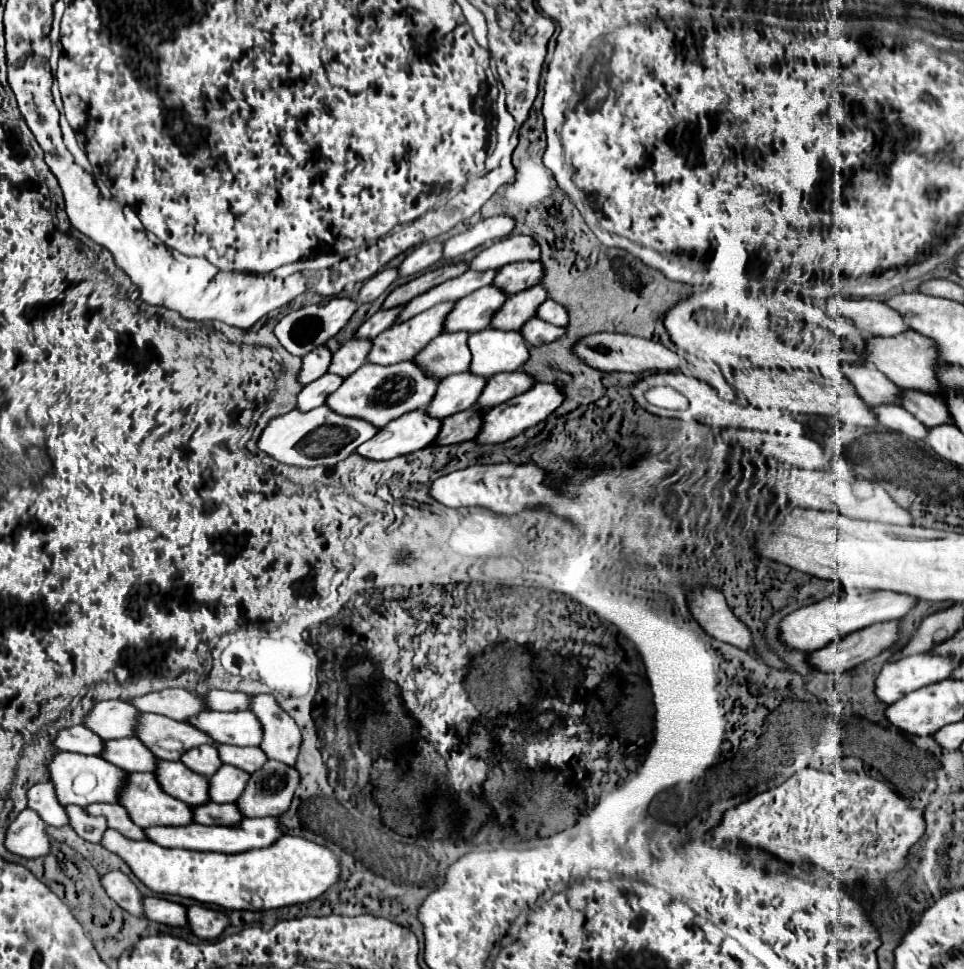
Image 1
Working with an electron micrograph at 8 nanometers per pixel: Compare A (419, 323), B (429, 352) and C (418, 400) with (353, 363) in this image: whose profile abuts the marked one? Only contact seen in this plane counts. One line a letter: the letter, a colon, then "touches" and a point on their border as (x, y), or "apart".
A: touches (370, 350)
B: apart
C: touches (355, 370)

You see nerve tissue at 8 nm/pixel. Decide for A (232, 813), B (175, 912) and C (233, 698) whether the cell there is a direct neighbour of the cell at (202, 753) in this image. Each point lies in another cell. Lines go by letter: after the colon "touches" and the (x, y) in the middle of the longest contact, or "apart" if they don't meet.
A: apart
B: apart
C: apart

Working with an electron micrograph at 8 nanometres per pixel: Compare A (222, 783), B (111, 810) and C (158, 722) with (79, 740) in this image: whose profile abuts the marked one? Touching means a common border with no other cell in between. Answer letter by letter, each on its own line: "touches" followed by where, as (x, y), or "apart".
A: apart
B: apart
C: apart

